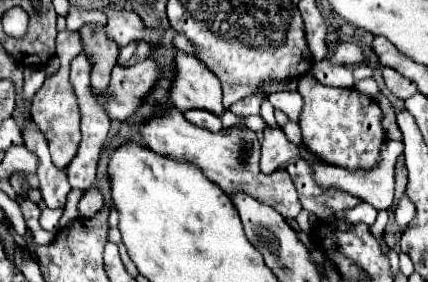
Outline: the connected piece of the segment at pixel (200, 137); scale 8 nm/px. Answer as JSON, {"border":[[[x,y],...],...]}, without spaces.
{"border":[[[158,105],[156,111],[150,115],[150,119],[142,121],[138,127],[140,137],[146,141],[146,145],[162,155],[170,155],[174,159],[186,159],[196,163],[202,173],[214,181],[228,197],[236,193],[246,193],[270,207],[274,207],[284,219],[294,219],[300,211],[300,199],[294,181],[290,179],[286,169],[278,169],[276,173],[264,175],[258,167],[260,161],[260,141],[256,133],[244,125],[234,125],[230,129],[220,131],[208,131],[204,127],[198,127],[190,123],[182,111],[174,105]]]}

